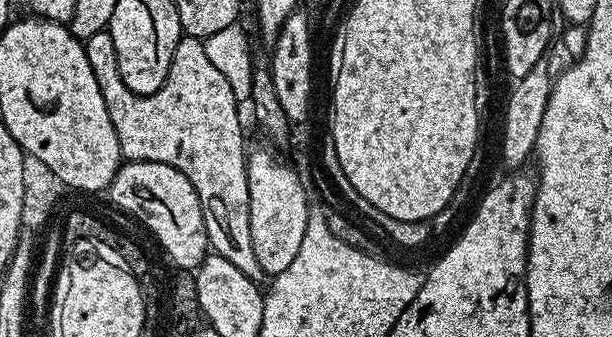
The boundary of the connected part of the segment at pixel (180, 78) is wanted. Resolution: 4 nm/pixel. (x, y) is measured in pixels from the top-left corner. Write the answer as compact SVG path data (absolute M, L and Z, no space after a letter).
M107 31L93 35L85 43L87 50L87 58L89 59L89 67L93 67L93 75L97 79L97 87L101 87L101 95L105 99L105 107L109 111L109 119L113 119L113 127L117 131L117 139L119 140L119 150L123 152L127 161L152 161L153 163L165 163L169 167L173 167L177 171L181 171L181 175L185 175L185 179L189 179L189 183L193 183L193 191L197 191L197 199L201 203L201 211L205 219L205 231L207 232L208 246L214 252L220 253L225 259L229 259L229 263L233 263L233 267L237 267L237 271L241 271L248 279L256 283L264 280L265 274L261 263L257 263L257 255L253 251L253 234L249 232L249 183L247 182L247 158L248 150L243 150L243 125L239 122L239 113L241 107L235 101L233 95L233 87L229 87L229 82L225 79L225 75L221 75L221 71L217 71L217 67L213 67L213 62L209 59L209 55L205 55L205 47L202 40L197 37L189 37L183 35L177 43L176 51L173 53L172 65L169 67L167 81L155 94L134 94L125 83L118 71L117 59L112 53L111 39Z

